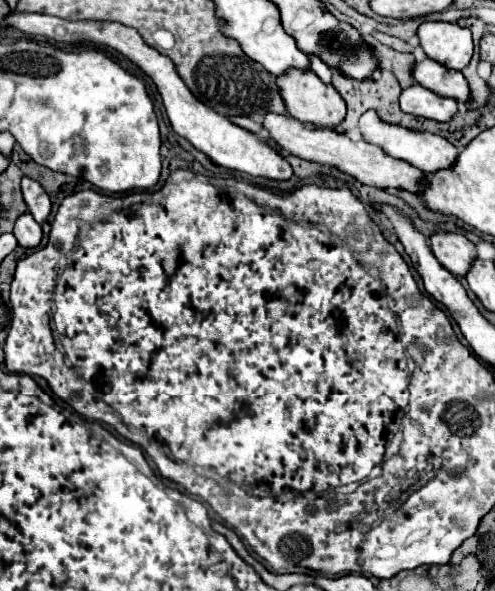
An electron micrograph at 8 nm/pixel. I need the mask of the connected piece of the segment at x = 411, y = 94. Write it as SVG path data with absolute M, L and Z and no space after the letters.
M413 84L401 92L399 98L401 110L425 118L433 118L439 122L447 122L457 114L457 102L437 96L435 92L429 92L429 88L423 88L421 84Z

